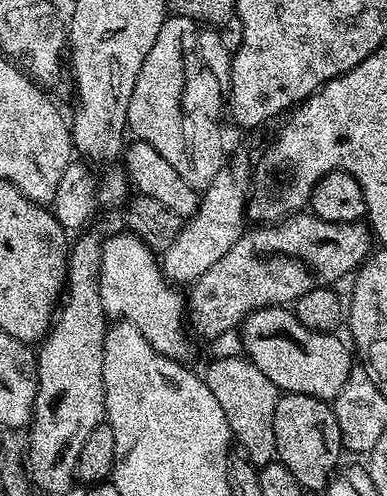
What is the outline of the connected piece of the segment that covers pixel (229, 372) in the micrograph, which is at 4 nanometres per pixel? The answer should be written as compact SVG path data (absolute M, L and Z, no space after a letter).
M243 355L220 357L208 365L206 380L214 399L222 403L222 415L230 427L235 444L240 444L239 452L247 457L251 465L269 465L276 457L274 443L274 407L278 407L280 390L254 367L254 363Z

